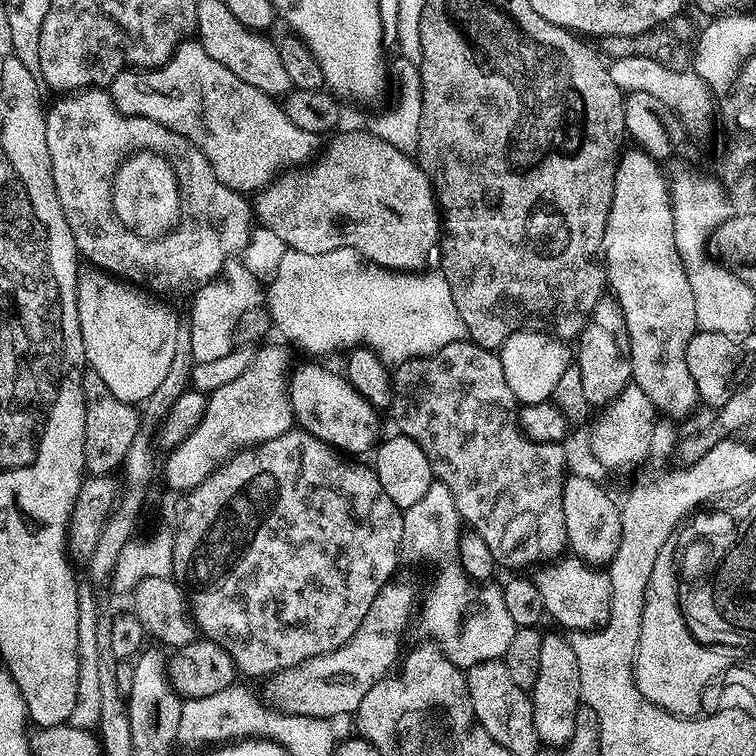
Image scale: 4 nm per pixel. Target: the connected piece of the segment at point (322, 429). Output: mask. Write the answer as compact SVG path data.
M300 364L297 368L295 365L290 372L288 398L293 421L329 448L341 453L371 453L377 447L380 420L371 409L371 403L354 390L347 375L340 373L339 376L320 364Z

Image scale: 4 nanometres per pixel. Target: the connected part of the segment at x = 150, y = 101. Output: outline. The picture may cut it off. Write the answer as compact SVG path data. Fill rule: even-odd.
M196 38L183 40L177 46L176 53L160 68L125 70L118 74L110 85L110 91L112 101L122 110L122 114L150 118L187 138L208 159L220 181L241 194L256 194L268 188L281 174L295 169L292 168L295 164L307 165L304 163L316 152L318 137L302 130L302 126L294 126L273 97L262 94L262 90L250 86L250 82L242 82L242 78L226 70L222 62L214 62Z

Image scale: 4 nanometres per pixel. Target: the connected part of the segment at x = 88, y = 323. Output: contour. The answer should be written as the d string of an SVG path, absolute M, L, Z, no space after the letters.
M84 266L76 273L76 298L78 322L82 330L82 346L87 367L110 386L114 398L133 406L143 405L145 400L158 390L166 370L170 370L170 361L174 359L174 342L178 342L178 330L182 326L179 320L166 305L163 299L149 294L143 287L129 284L111 272L103 272L95 266Z

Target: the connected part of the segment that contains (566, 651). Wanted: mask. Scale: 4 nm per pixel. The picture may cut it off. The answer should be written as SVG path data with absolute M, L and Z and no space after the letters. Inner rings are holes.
M550 630L544 632L538 665L538 682L534 682L530 693L534 730L538 730L538 738L544 746L559 746L572 737L574 722L582 706L580 671L578 670L578 658L574 655L574 646L567 635L556 632L550 632Z

